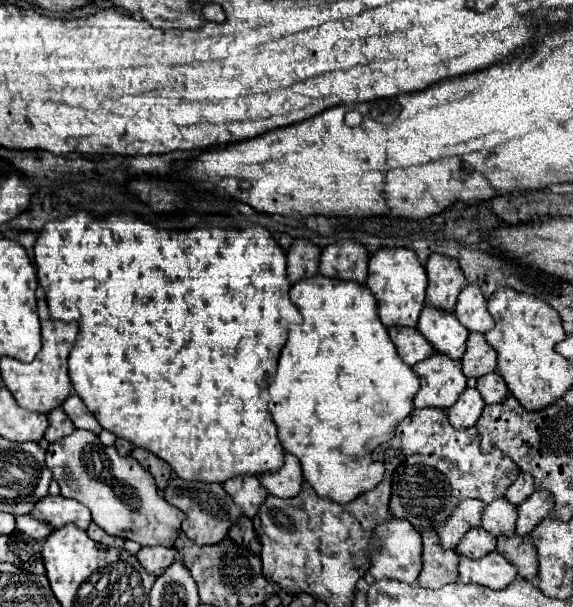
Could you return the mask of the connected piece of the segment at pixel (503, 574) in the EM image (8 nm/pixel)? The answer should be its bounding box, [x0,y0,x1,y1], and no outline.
[459,552,515,590]

